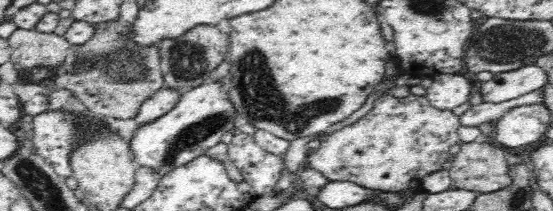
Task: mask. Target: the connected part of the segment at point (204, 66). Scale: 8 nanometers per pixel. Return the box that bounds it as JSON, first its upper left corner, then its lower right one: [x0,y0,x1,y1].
[158,25,229,93]

